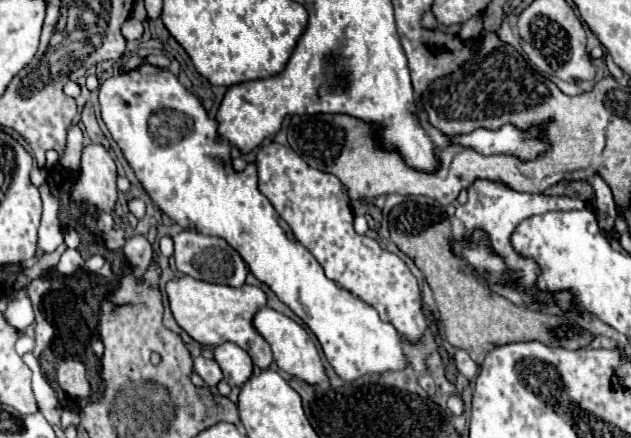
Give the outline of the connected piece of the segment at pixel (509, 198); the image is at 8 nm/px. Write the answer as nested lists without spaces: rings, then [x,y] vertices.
[[[476,181],[468,189],[468,203],[456,207],[456,217],[464,221],[466,231],[472,233],[476,225],[488,233],[488,243],[500,257],[504,257],[504,265],[508,269],[516,269],[520,273],[520,285],[528,285],[528,289],[536,283],[538,277],[538,265],[532,259],[524,259],[518,253],[512,251],[510,247],[510,233],[516,229],[516,225],[536,213],[546,213],[546,211],[570,211],[570,209],[582,209],[584,201],[580,199],[570,199],[570,197],[546,197],[546,195],[530,195],[530,193],[516,193],[500,183],[490,183],[490,181]]]

